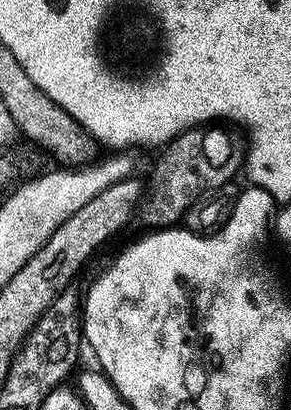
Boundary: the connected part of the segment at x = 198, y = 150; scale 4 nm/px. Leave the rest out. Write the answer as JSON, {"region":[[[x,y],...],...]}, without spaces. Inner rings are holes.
{"region":[[[227,127],[190,129],[166,146],[167,154],[156,163],[149,179],[149,192],[138,208],[137,217],[143,220],[144,230],[176,228],[197,205],[203,189],[208,189],[208,194],[217,194],[228,188],[238,173],[240,176],[247,159],[248,142],[242,136],[234,137],[230,131]]]}

